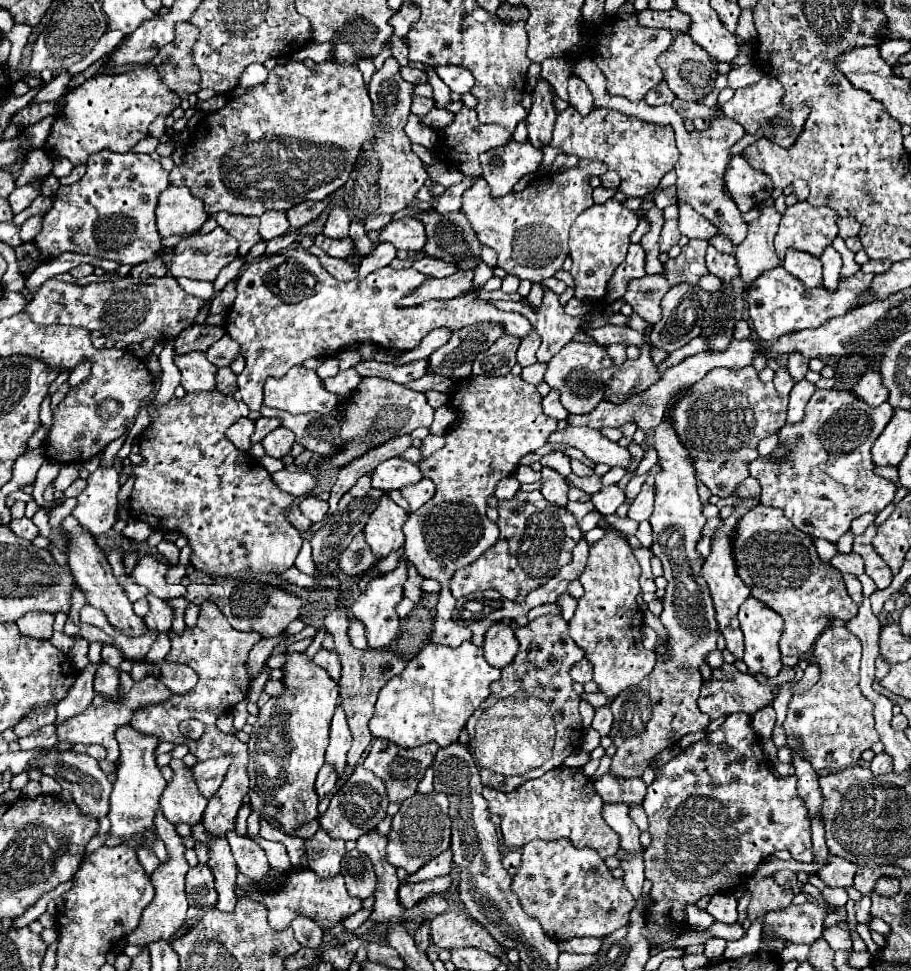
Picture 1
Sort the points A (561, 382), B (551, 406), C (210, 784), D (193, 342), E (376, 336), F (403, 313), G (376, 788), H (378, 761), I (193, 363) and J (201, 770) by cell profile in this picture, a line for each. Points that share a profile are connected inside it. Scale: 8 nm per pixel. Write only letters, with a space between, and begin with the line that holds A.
A
B
C J
D
E F
G
H
I

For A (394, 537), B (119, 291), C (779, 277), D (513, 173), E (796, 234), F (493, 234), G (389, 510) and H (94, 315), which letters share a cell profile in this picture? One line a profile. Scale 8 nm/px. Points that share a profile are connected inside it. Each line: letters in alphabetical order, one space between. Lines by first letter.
A G
B H
C
D
E
F

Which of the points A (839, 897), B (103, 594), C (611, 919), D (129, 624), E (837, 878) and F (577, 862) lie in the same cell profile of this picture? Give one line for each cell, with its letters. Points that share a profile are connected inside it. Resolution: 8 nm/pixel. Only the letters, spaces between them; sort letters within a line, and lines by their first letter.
A
B D
C F
E

